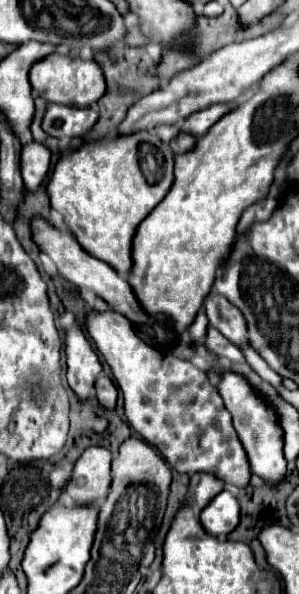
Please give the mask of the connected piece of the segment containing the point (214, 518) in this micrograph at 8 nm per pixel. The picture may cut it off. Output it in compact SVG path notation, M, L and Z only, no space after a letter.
M225 489L221 491L203 511L201 511L201 525L207 533L215 537L223 537L231 533L239 523L239 503L237 499Z

